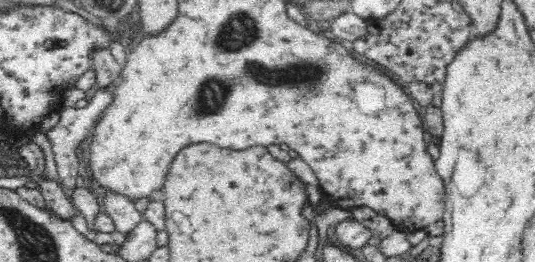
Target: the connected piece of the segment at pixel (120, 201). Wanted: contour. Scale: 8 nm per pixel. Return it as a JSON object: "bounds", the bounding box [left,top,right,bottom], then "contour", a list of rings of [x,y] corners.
{"bounds":[103,189,143,234],"contour":[[[107,189],[103,199],[104,213],[109,214],[115,220],[117,230],[124,234],[143,220],[141,213],[134,205],[135,202],[129,196],[111,189]]]}

